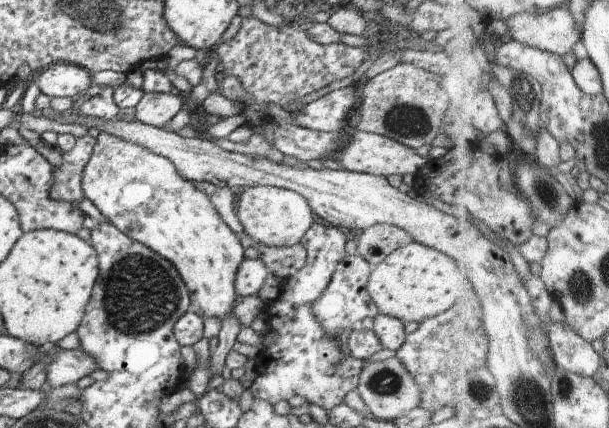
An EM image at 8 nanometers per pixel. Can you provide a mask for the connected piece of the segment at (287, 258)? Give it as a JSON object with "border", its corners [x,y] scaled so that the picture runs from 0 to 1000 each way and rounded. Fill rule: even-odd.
{"border":[[[420,565],[415,582],[424,584],[425,607],[435,617],[438,636],[465,654],[481,647],[488,631],[498,626],[504,600],[498,565],[484,575],[437,575]]]}

